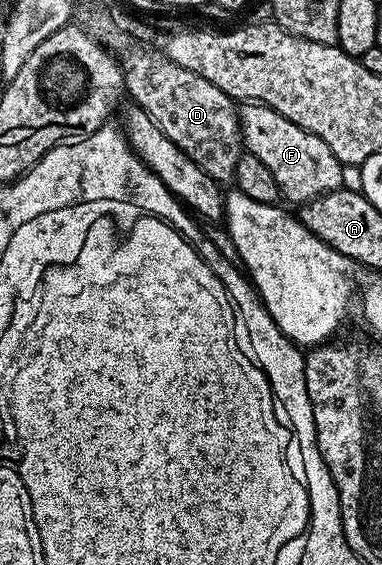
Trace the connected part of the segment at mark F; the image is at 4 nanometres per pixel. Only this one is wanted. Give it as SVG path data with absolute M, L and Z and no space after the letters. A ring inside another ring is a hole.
M246 102L243 107L238 110L238 127L242 130L245 149L252 156L260 156L260 161L276 176L285 201L305 204L341 187L343 165L320 136L312 136L312 132L292 124L292 120L261 102Z

